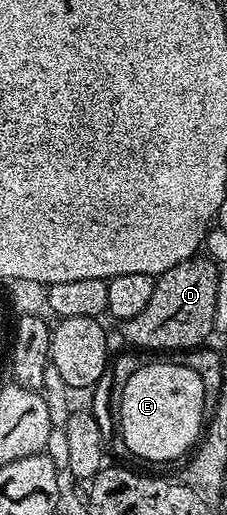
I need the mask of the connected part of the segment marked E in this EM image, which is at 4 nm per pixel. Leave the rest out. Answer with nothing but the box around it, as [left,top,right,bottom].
[116,361,204,463]

